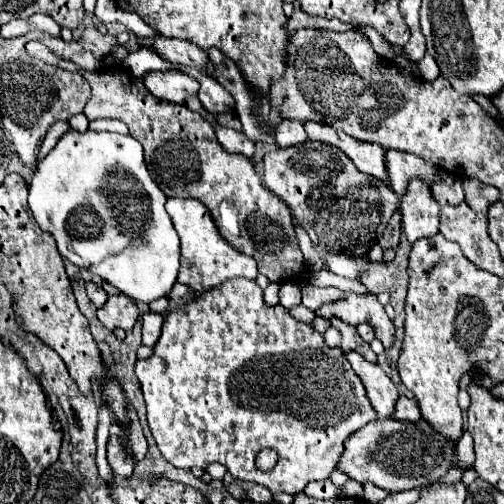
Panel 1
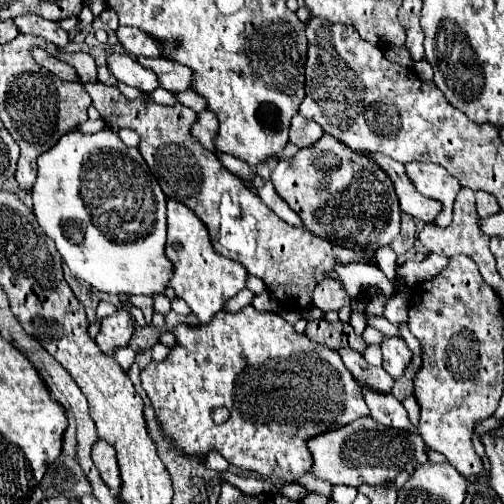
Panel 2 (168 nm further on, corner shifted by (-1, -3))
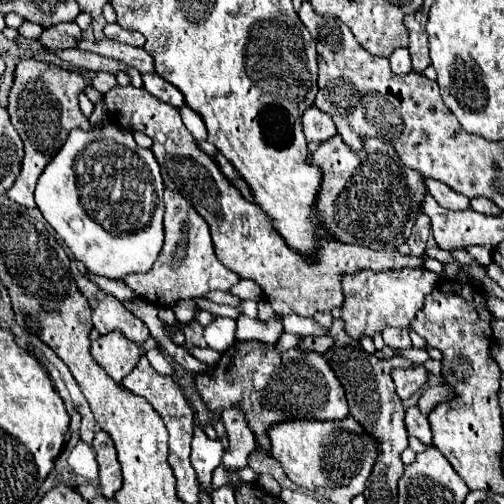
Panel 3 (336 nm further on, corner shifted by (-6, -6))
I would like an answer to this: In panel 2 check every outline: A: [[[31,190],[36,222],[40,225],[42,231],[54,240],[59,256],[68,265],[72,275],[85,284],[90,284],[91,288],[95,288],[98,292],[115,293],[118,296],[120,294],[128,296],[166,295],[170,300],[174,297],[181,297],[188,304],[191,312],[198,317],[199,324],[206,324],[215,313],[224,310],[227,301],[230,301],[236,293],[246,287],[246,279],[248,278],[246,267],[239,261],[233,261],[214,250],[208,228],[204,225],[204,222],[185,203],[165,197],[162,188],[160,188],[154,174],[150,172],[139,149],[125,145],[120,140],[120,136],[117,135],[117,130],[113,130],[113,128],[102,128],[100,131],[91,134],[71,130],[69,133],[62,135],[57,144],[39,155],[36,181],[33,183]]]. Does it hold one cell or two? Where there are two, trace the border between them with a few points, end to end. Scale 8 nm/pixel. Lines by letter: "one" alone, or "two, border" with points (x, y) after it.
A: two, border (167, 199), (165, 252), (174, 270), (168, 284), (178, 296)

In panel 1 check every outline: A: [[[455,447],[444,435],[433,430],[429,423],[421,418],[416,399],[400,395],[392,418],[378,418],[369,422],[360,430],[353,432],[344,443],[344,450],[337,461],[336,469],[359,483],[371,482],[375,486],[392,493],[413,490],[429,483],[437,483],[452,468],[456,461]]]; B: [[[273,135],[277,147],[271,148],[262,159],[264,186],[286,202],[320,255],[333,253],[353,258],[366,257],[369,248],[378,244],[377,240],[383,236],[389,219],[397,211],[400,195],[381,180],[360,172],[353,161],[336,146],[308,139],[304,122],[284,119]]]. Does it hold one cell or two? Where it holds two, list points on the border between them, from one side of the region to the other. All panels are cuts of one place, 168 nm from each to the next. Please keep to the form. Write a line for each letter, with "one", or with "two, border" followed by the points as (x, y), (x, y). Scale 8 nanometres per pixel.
A: two, border (392, 417), (406, 421), (421, 419)
B: two, border (307, 140), (287, 147), (276, 147)

